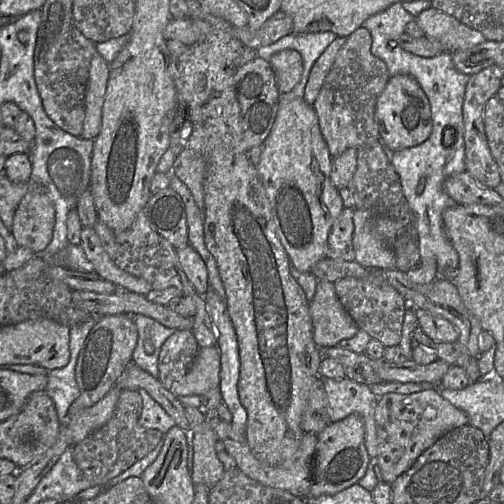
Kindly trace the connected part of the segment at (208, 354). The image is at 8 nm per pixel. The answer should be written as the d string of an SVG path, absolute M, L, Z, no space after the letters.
M217 346L200 347L187 374L177 382L172 393L176 396L201 396L218 388L220 383L220 353Z

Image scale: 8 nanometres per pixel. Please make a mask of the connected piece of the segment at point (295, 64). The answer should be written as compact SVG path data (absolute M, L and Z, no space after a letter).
M285 49L273 54L269 60L280 93L290 92L299 82L303 71L302 56L297 50Z

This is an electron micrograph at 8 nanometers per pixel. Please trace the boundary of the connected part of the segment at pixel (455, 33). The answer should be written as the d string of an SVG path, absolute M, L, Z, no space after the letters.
M433 7L418 14L415 22L423 31L424 36L441 43L444 52L454 53L486 41L479 31Z

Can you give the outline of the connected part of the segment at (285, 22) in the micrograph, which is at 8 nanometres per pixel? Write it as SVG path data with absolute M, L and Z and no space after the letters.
M279 10L267 19L257 30L248 26L232 27L233 34L247 47L259 48L270 45L293 32L293 20L284 11Z

